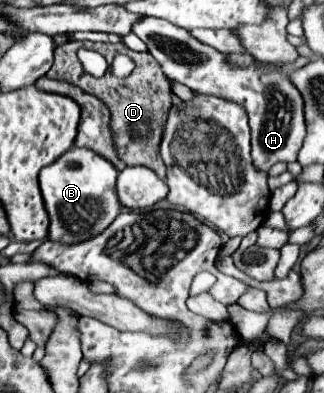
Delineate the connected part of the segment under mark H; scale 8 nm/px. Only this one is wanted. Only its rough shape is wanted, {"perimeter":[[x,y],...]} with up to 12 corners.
{"perimeter":[[157,17],[131,29],[171,81],[241,103],[251,159],[297,161],[303,99],[291,67],[233,69]]}

